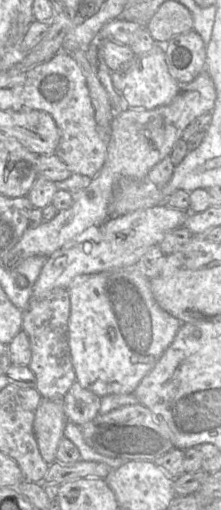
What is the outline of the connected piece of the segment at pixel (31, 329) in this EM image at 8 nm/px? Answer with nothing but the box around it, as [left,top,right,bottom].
[21,288,76,399]

